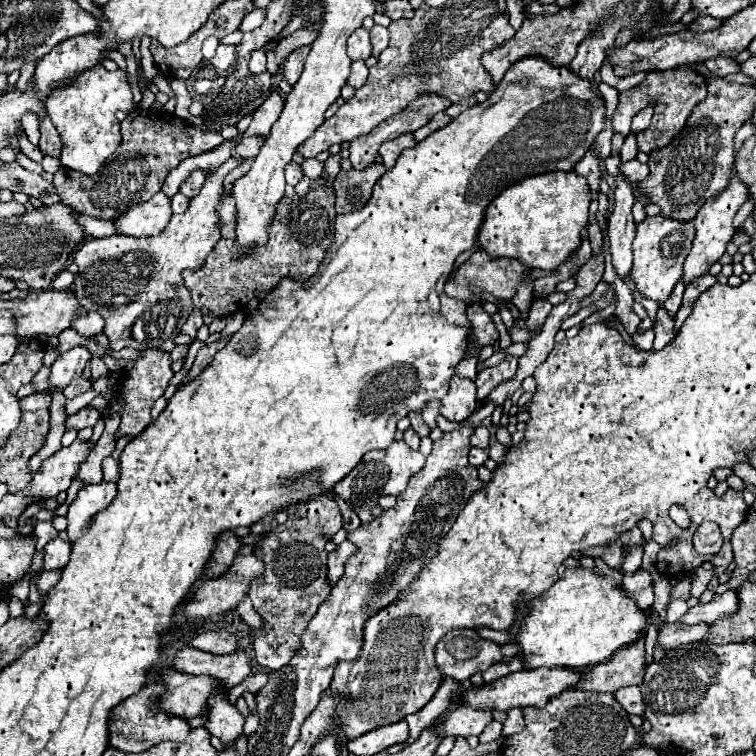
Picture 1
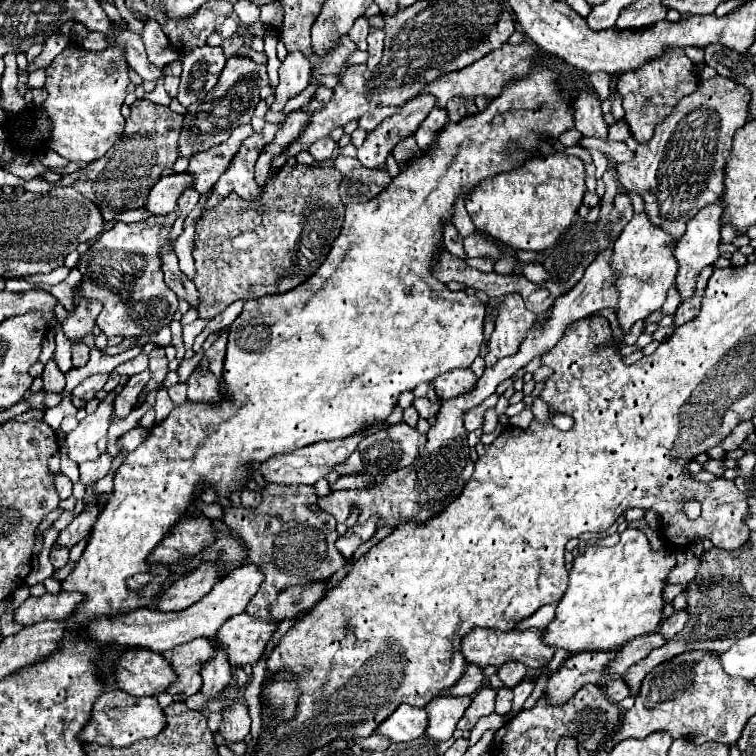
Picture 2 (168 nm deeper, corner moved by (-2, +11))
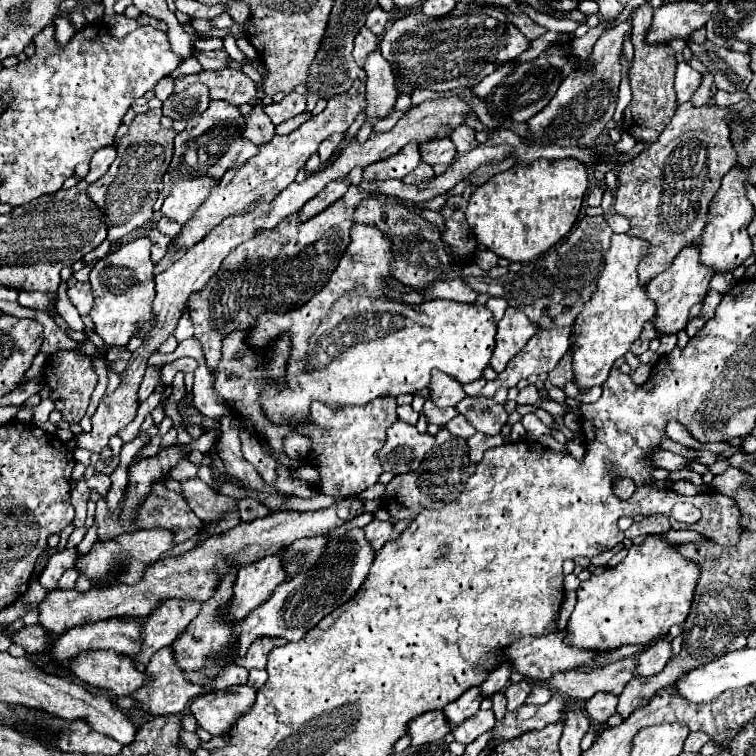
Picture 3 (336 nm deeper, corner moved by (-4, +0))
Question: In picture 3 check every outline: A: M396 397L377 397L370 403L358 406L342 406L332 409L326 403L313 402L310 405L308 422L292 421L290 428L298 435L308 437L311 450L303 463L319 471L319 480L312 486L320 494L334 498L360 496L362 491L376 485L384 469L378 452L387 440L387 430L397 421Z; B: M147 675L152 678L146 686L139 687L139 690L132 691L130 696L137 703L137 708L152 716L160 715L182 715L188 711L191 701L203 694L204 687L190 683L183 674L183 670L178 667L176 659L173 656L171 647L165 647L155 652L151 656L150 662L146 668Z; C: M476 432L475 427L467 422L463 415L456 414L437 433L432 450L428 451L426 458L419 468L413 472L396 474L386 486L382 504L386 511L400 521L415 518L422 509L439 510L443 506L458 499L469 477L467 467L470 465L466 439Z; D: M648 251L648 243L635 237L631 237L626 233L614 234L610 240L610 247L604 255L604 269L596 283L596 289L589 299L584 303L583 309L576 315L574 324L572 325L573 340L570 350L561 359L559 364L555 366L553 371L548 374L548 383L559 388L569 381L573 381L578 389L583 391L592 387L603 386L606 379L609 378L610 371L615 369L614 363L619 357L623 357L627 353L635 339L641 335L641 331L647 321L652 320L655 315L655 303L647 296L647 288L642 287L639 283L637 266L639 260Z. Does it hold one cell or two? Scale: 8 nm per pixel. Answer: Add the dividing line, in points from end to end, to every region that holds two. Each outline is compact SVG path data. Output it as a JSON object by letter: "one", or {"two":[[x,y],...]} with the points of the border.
{"A":"one","B":"one","C":{"two":[[444,426],[452,434],[465,439]]},"D":{"two":[[570,350],[571,365],[572,380]]}}

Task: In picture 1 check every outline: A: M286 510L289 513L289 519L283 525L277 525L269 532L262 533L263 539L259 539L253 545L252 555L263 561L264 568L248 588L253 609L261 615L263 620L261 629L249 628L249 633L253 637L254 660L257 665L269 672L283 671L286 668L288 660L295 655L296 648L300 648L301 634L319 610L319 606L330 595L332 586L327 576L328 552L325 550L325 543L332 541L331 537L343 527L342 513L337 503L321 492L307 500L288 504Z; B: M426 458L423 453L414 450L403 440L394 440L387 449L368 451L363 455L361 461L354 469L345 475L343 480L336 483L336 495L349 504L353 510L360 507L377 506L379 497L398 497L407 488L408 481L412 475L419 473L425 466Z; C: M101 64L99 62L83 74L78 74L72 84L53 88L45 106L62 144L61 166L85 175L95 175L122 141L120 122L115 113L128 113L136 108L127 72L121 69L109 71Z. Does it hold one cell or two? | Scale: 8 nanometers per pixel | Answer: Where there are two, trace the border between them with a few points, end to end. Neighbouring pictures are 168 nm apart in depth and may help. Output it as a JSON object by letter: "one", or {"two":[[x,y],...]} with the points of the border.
{"A":"one","B":"one","C":"one"}

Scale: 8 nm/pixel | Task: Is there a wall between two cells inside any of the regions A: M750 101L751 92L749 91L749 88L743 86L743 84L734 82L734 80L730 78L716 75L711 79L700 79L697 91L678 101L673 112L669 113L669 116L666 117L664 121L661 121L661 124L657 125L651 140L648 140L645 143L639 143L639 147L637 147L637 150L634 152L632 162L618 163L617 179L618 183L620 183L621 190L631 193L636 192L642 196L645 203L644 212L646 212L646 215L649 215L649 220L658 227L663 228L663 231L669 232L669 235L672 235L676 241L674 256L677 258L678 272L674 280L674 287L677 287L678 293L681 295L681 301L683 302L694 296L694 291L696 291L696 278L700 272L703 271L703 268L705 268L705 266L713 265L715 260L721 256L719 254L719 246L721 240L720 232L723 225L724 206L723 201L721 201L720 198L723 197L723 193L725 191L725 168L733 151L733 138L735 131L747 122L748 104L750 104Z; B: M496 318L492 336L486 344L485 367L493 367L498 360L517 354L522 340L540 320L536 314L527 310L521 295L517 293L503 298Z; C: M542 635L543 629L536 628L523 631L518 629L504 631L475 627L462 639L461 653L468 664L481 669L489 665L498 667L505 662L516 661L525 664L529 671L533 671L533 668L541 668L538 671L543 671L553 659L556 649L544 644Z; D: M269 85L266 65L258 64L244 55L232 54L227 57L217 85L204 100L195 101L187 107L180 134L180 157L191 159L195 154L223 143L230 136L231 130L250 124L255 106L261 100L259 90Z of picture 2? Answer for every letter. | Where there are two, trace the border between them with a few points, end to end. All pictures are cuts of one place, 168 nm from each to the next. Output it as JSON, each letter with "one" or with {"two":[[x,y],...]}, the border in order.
{"A":{"two":[[719,199],[705,205],[686,224],[682,235],[677,241]]},"B":"one","C":"one","D":"one"}

